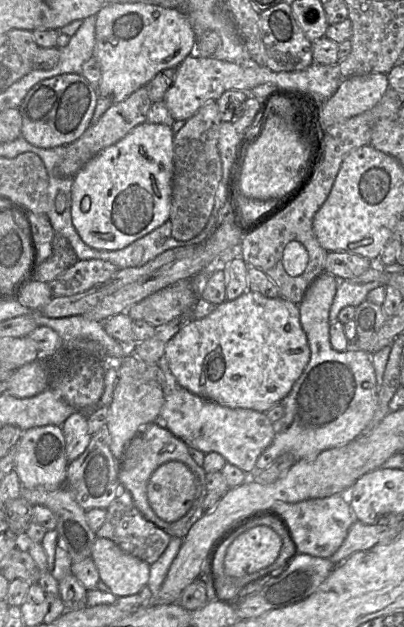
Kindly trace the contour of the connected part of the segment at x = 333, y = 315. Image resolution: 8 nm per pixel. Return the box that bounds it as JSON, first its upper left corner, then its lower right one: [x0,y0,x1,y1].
[330,280,380,323]

